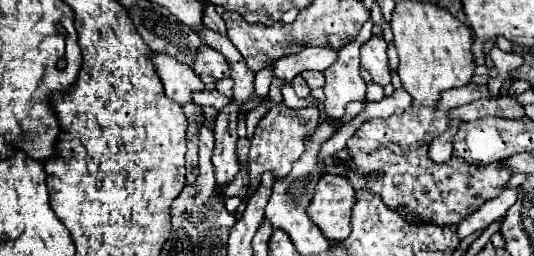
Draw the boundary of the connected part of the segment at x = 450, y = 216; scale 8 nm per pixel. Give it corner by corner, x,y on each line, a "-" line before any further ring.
470,83
454,91
444,91
442,103
438,103
438,107
428,109
412,105
402,115
392,115
388,119
368,119
360,123
356,133
346,143
350,157
346,161
338,161
348,169
346,177
354,191
370,191
380,195
384,205
392,211
404,207
404,219
408,223
448,227
458,225
464,217
478,211
488,199
498,197
514,175
504,161
472,165
464,159
452,157
446,163
434,163
428,157
430,143
448,129
448,111
480,97
490,97
486,93
486,85

